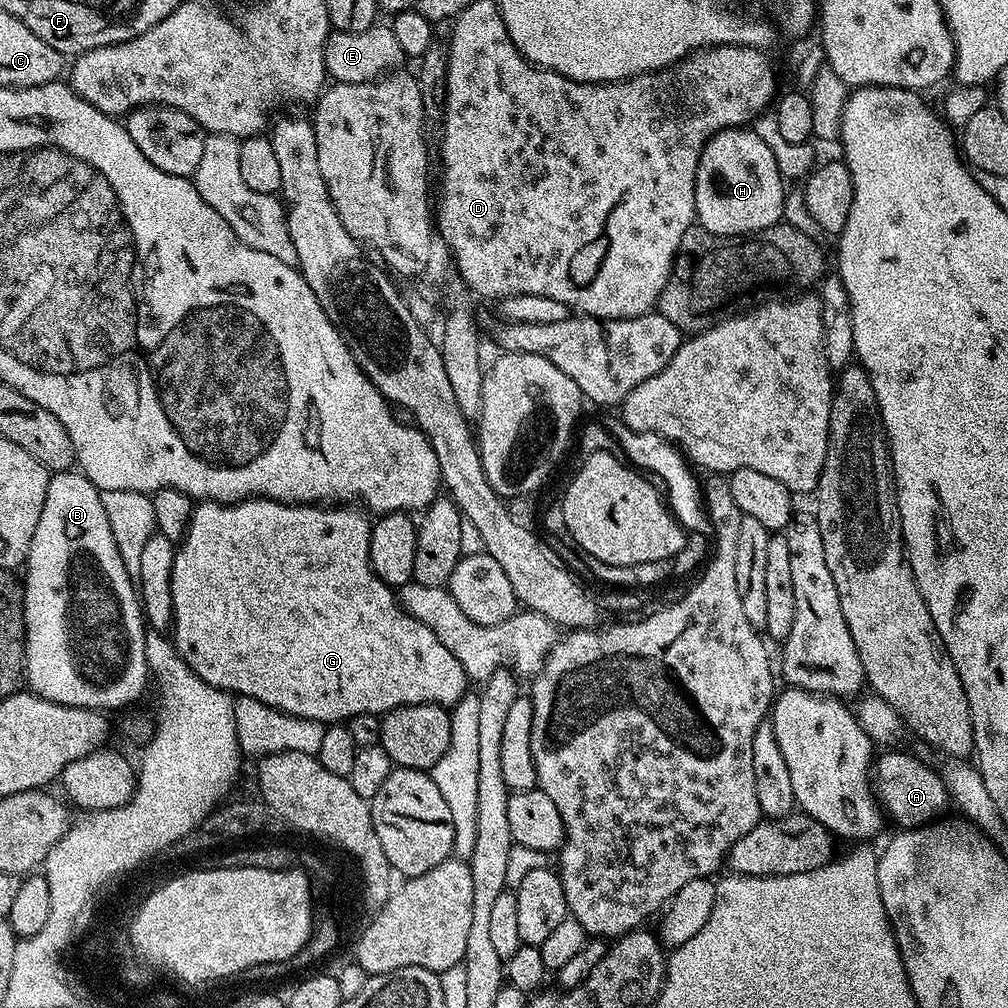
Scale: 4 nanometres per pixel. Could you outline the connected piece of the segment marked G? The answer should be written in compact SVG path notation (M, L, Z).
M249 498L247 500L238 500L234 504L220 504L217 500L206 500L197 503L192 510L192 517L188 523L188 533L184 539L179 541L176 548L176 557L174 558L174 568L170 574L170 598L172 599L172 626L170 629L170 639L176 652L186 662L186 666L190 666L190 670L194 670L194 674L198 674L198 678L202 678L202 682L206 682L215 688L221 688L223 692L235 694L236 696L249 696L256 698L258 701L265 703L266 706L277 708L286 715L296 716L298 719L315 720L317 722L347 722L353 716L358 714L370 714L375 712L383 714L389 712L391 708L400 708L404 704L443 704L445 706L455 706L458 701L469 691L470 681L468 675L462 670L462 662L458 662L458 658L454 658L454 654L450 654L450 650L446 650L446 646L442 646L442 642L438 642L438 638L434 638L434 630L430 630L430 626L426 626L418 618L408 615L408 611L400 605L397 593L386 582L382 582L378 578L378 574L372 568L370 562L370 534L372 533L373 521L369 519L363 511L356 506L317 506L314 504L280 504L277 500L266 500L263 498Z

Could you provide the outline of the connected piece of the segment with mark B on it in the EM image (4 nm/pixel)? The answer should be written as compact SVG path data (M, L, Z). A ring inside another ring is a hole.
M79 470L49 475L42 518L38 518L38 530L34 530L34 538L30 542L26 567L23 569L23 572L25 571L24 576L22 572L24 585L24 675L27 687L31 691L55 704L74 706L75 708L95 708L97 710L124 707L127 709L132 706L127 706L127 704L134 703L143 694L144 687L147 684L149 687L150 684L150 673L146 662L146 644L144 642L146 621L140 606L137 587L134 585L134 580L126 572L122 556L118 552L118 546L115 545L113 531L110 530L110 521L106 518L100 493L100 489L94 487Z

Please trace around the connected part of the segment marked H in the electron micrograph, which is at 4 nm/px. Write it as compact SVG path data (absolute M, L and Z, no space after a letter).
M751 127L727 128L714 134L706 142L698 158L694 186L696 220L699 227L719 236L748 236L751 232L781 223L785 195L786 181L778 170L778 162L774 162L770 146L766 146L766 142L762 142L762 138L758 138L758 134Z

